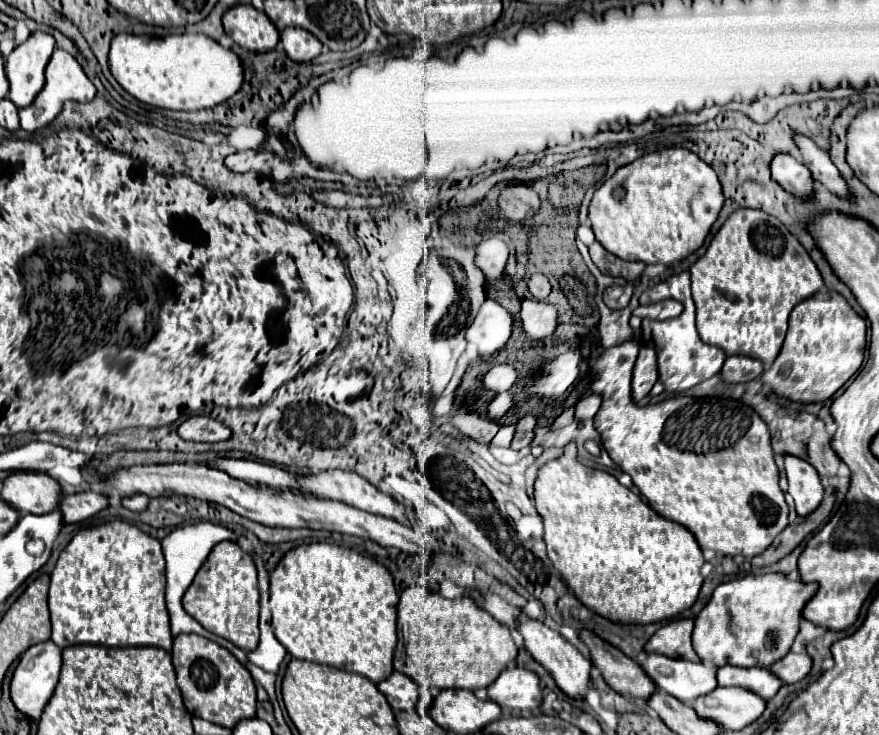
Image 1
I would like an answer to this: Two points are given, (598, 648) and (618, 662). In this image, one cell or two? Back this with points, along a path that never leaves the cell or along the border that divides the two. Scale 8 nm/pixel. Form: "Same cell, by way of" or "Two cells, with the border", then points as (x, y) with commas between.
Same cell, by way of (604, 660)

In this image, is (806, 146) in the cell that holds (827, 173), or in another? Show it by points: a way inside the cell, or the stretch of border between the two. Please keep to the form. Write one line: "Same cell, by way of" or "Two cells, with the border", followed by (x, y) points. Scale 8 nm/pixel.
Same cell, by way of (817, 160)

